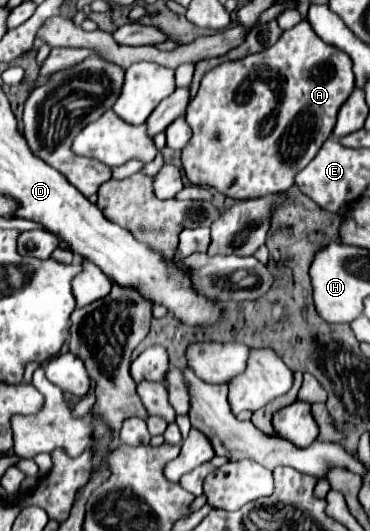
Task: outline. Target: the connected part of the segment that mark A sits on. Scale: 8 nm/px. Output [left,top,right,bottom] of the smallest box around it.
[182,20,354,200]

